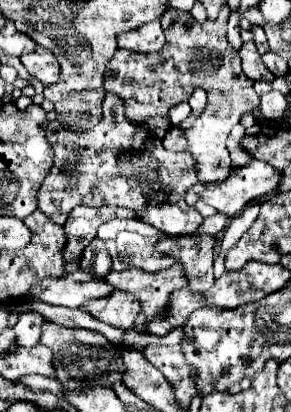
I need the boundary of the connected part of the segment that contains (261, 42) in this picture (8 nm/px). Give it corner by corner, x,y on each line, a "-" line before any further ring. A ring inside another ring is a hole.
253,25
251,31
253,31
253,35
255,35
253,41
255,41
257,51
263,55
263,53
269,49
269,45
267,45
267,37
265,37
265,31
263,31
263,27
259,27
259,25

